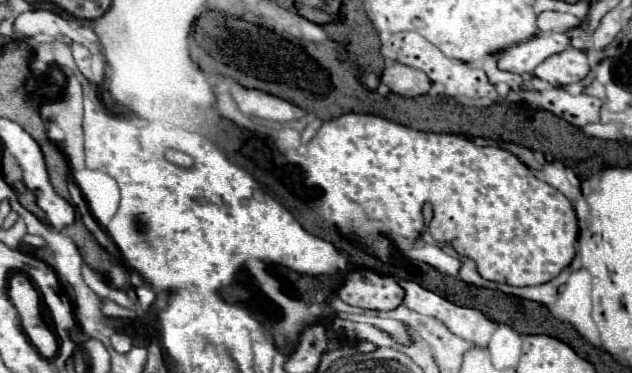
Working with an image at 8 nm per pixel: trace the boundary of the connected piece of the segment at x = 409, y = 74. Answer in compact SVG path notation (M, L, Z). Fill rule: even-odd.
M394 63L392 67L386 67L382 73L382 83L390 87L390 91L404 95L404 97L418 97L430 91L432 83L426 73L412 69L402 63Z

